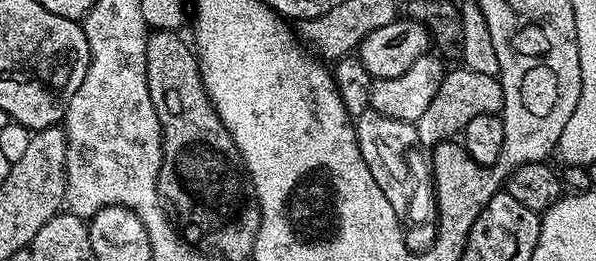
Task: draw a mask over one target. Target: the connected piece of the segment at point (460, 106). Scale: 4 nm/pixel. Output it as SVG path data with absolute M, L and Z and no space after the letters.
M465 67L449 68L442 79L442 87L438 87L438 95L434 95L430 107L426 107L425 113L414 123L418 142L421 146L433 147L440 141L455 138L463 134L466 123L470 123L474 115L499 114L503 107L504 92L495 76L479 74Z

